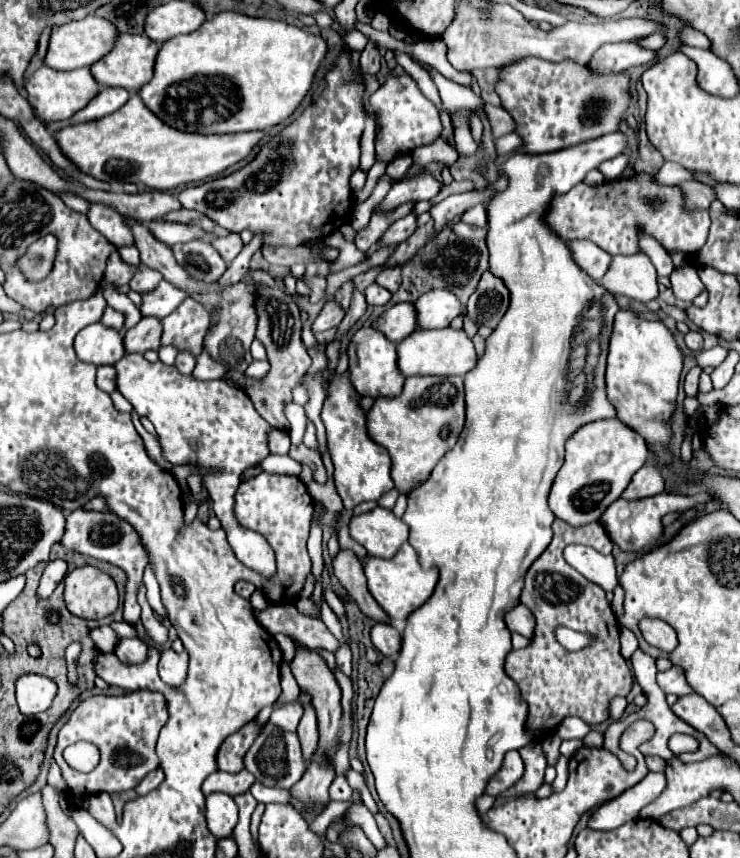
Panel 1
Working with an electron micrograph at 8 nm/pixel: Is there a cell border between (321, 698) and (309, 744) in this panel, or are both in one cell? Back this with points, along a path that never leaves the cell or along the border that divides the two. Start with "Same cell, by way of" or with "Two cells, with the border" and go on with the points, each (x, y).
Two cells, with the border (301, 690), (306, 690), (306, 692), (310, 695), (311, 703), (313, 709), (315, 710), (317, 718), (319, 746), (314, 758)

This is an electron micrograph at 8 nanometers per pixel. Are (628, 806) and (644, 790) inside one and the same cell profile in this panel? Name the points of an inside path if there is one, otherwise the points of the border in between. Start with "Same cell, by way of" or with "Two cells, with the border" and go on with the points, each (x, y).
Same cell, by way of (637, 799)

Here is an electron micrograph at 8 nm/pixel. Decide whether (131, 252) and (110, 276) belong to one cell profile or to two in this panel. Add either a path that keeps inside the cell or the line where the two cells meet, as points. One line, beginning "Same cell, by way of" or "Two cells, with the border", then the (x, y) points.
Two cells, with the border (118, 250), (120, 258), (127, 265), (130, 265), (131, 267), (137, 267)

